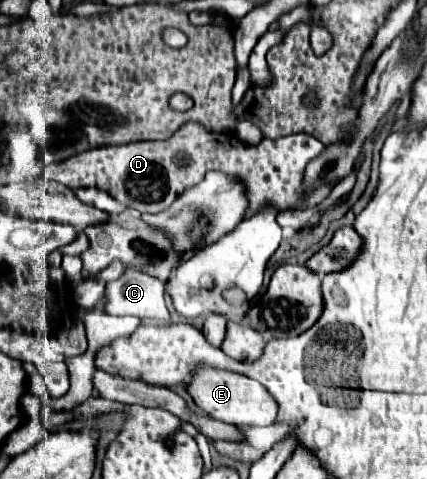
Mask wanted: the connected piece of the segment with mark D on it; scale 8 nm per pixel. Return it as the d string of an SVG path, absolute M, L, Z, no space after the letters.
M185 122L167 140L93 148L63 162L45 166L43 176L45 180L55 180L73 190L99 188L127 208L157 214L159 210L167 210L185 186L201 182L207 170L225 170L245 182L251 204L247 212L249 216L257 206L261 206L261 202L273 202L277 210L297 206L301 200L301 172L321 150L325 150L325 146L307 134L291 134L277 140L263 138L259 146L249 146L233 134L207 132L197 122Z

